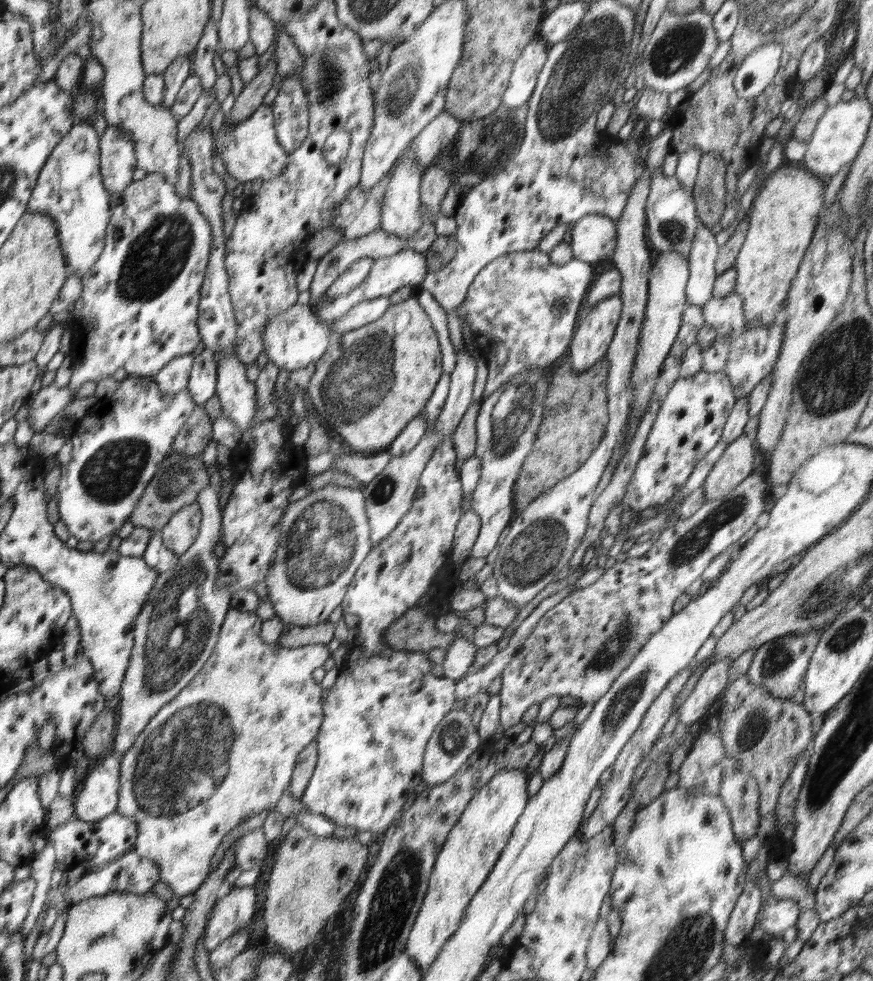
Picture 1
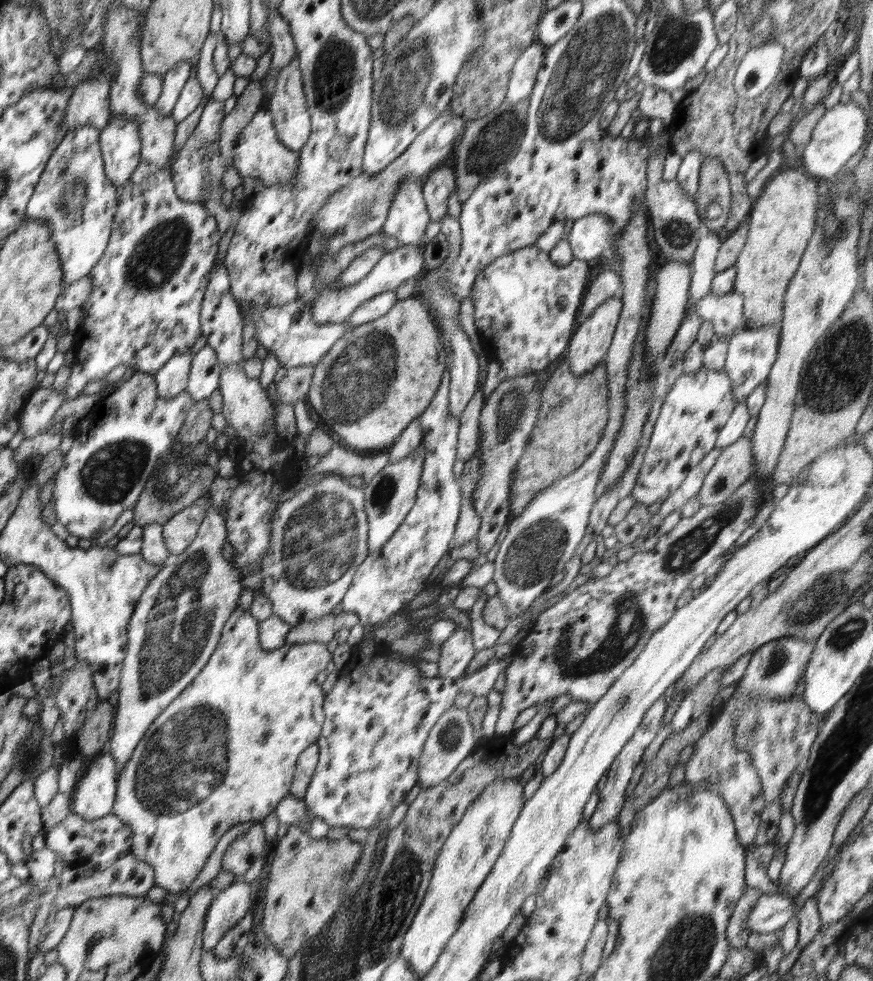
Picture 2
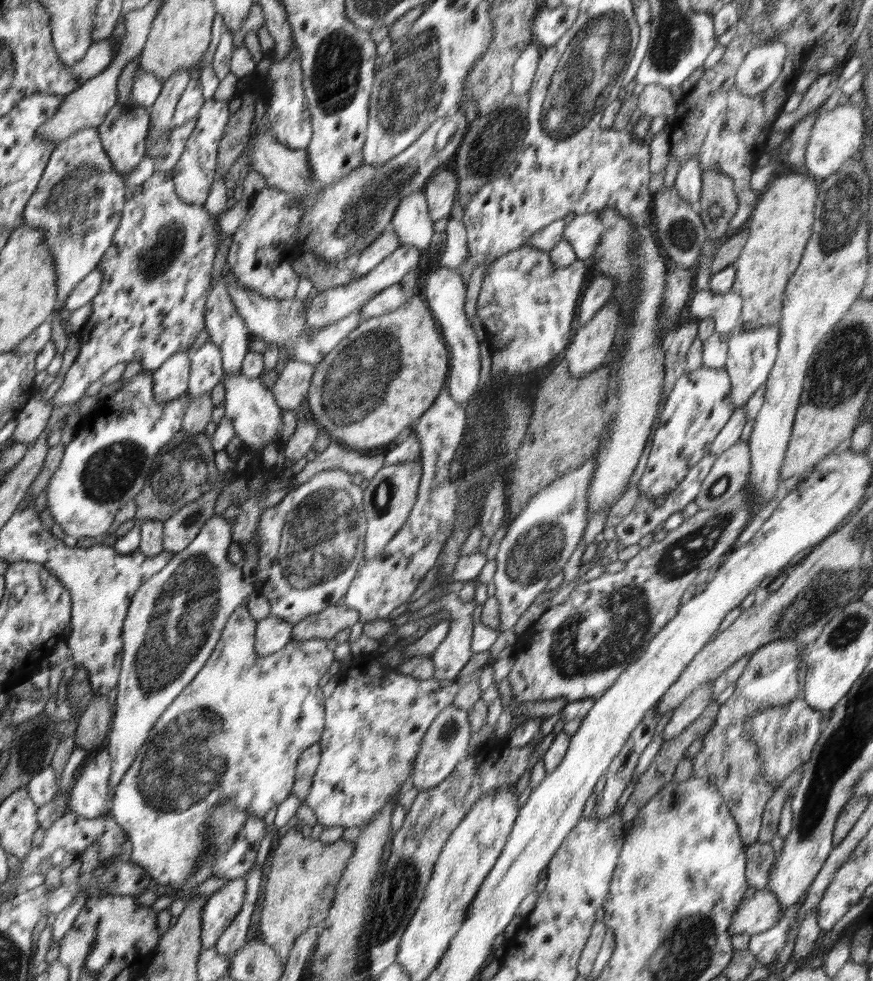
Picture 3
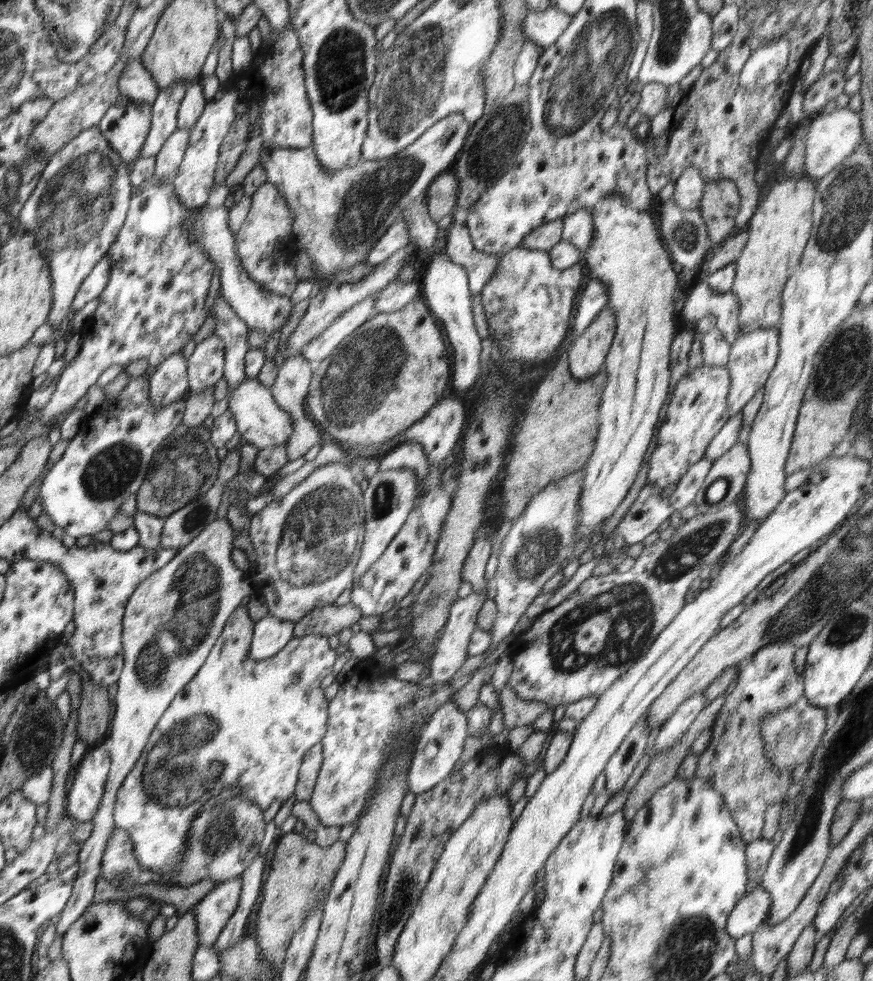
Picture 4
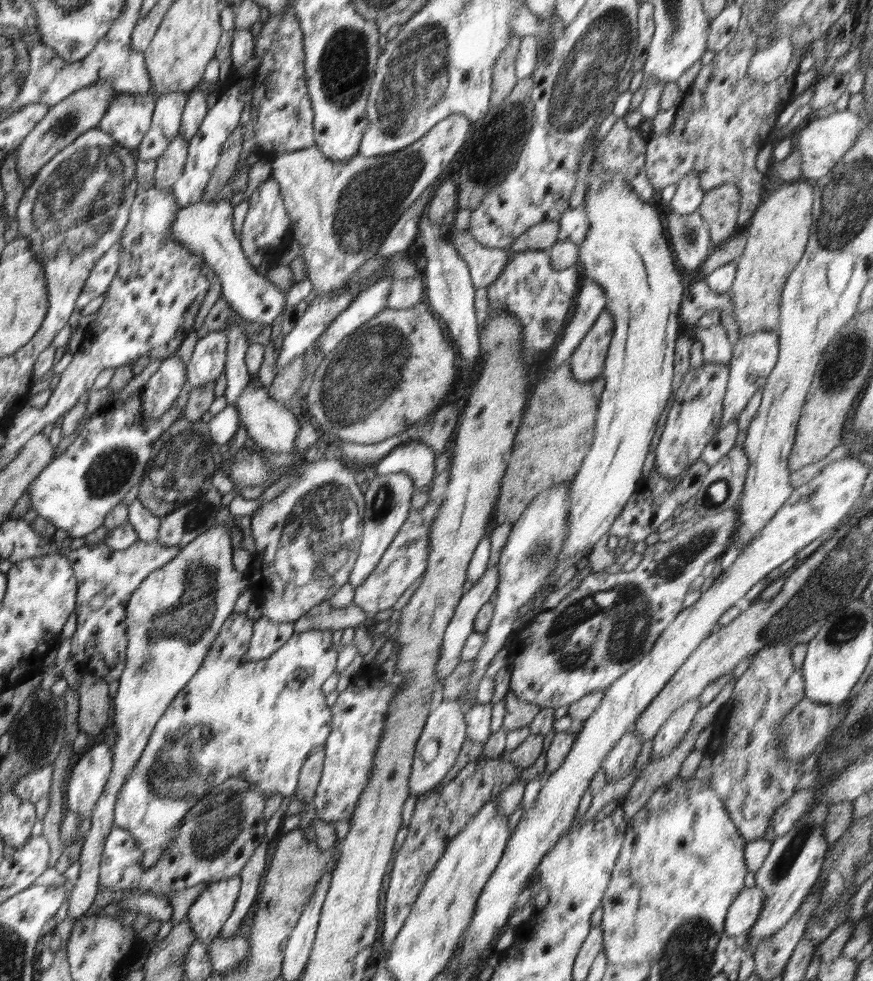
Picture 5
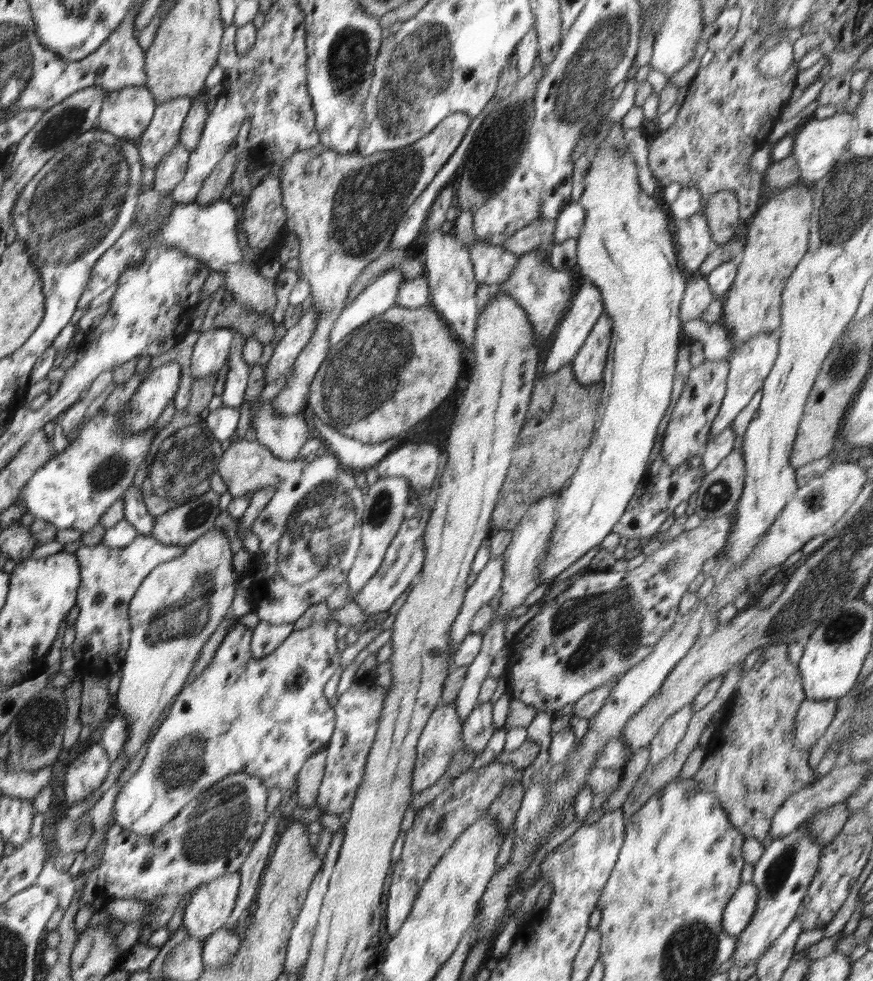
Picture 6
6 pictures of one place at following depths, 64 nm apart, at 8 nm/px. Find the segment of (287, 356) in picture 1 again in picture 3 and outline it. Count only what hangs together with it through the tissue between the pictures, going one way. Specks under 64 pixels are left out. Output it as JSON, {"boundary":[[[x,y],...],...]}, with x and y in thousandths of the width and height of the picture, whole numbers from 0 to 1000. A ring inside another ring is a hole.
{"boundary":[[[257,272],[257,279],[260,285],[260,295],[263,304],[269,308],[273,320],[279,325],[286,343],[301,345],[307,351],[317,351],[318,355],[328,357],[331,367],[342,367],[356,372],[363,372],[395,343],[399,343],[417,324],[414,324],[414,314],[408,318],[402,318],[383,330],[369,333],[367,336],[354,339],[351,334],[352,313],[348,306],[337,305],[318,306],[317,304],[305,304],[292,296],[278,294],[277,290],[271,290],[269,281],[265,279],[262,273]]]}

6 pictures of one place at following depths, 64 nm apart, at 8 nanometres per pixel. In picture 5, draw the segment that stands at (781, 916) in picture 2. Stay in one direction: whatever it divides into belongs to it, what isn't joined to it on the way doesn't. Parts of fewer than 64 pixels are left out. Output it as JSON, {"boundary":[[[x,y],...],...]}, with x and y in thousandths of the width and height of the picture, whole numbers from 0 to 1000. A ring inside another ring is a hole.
{"boundary":[[[866,902],[850,906],[834,927],[829,950],[844,957],[858,952],[868,938],[875,918],[876,911]]]}

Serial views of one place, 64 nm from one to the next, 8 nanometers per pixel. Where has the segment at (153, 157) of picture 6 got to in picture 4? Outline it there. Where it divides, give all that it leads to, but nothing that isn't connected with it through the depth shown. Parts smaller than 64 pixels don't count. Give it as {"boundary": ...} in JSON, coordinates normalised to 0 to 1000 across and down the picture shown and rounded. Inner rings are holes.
{"boundary":[[[199,83],[189,91],[183,91],[180,100],[174,105],[173,130],[167,144],[160,152],[162,160],[179,159],[197,135],[204,131],[204,112],[211,101],[213,87]]]}

